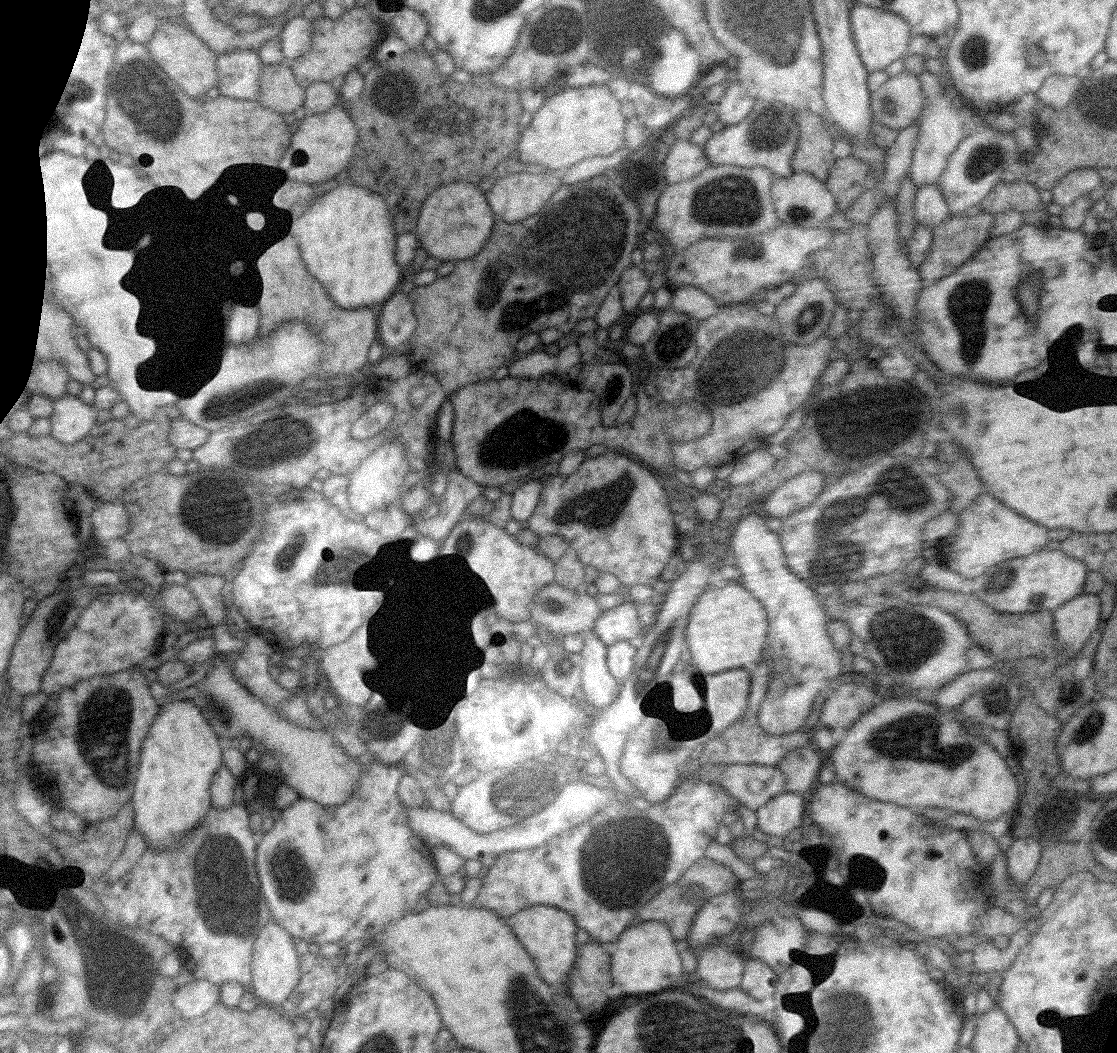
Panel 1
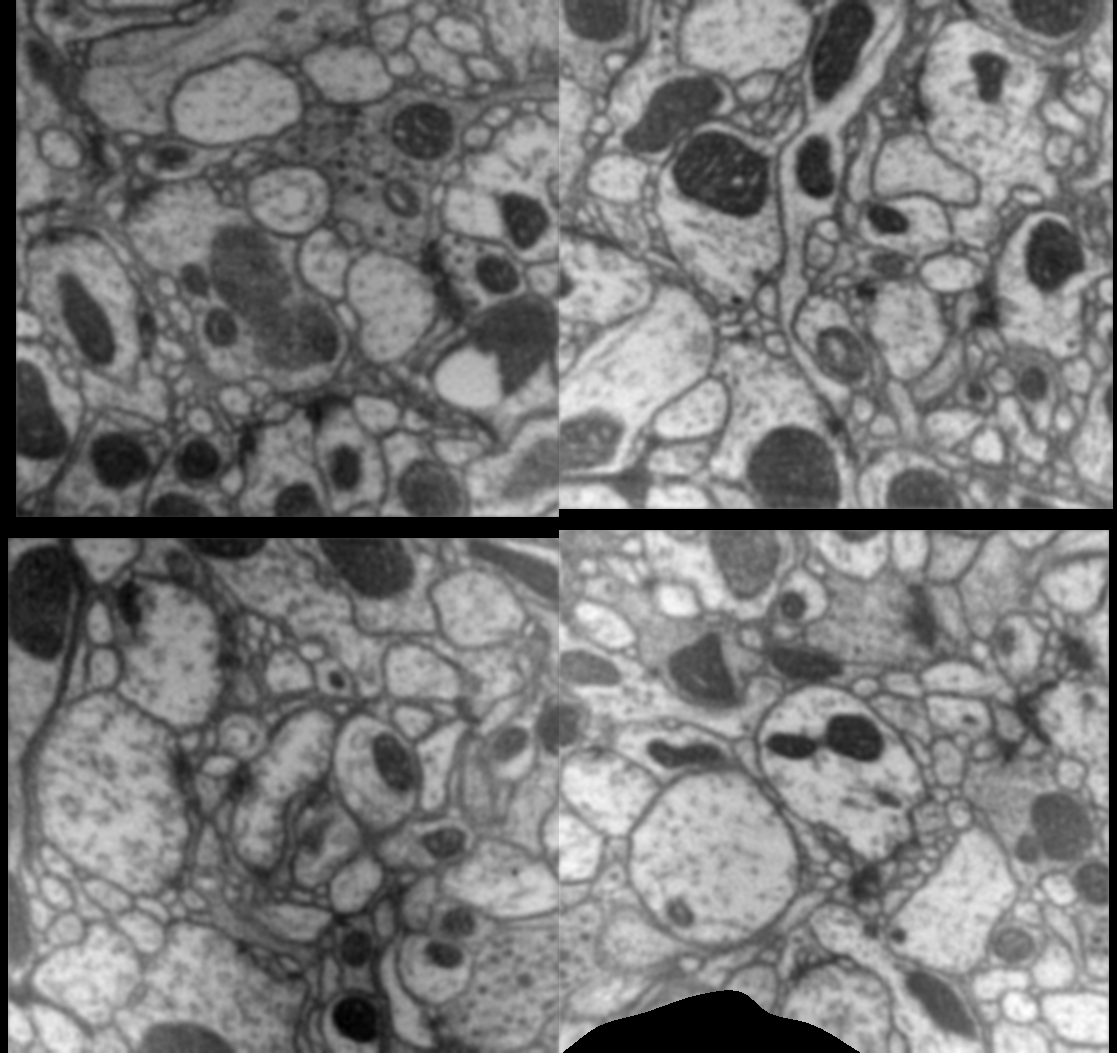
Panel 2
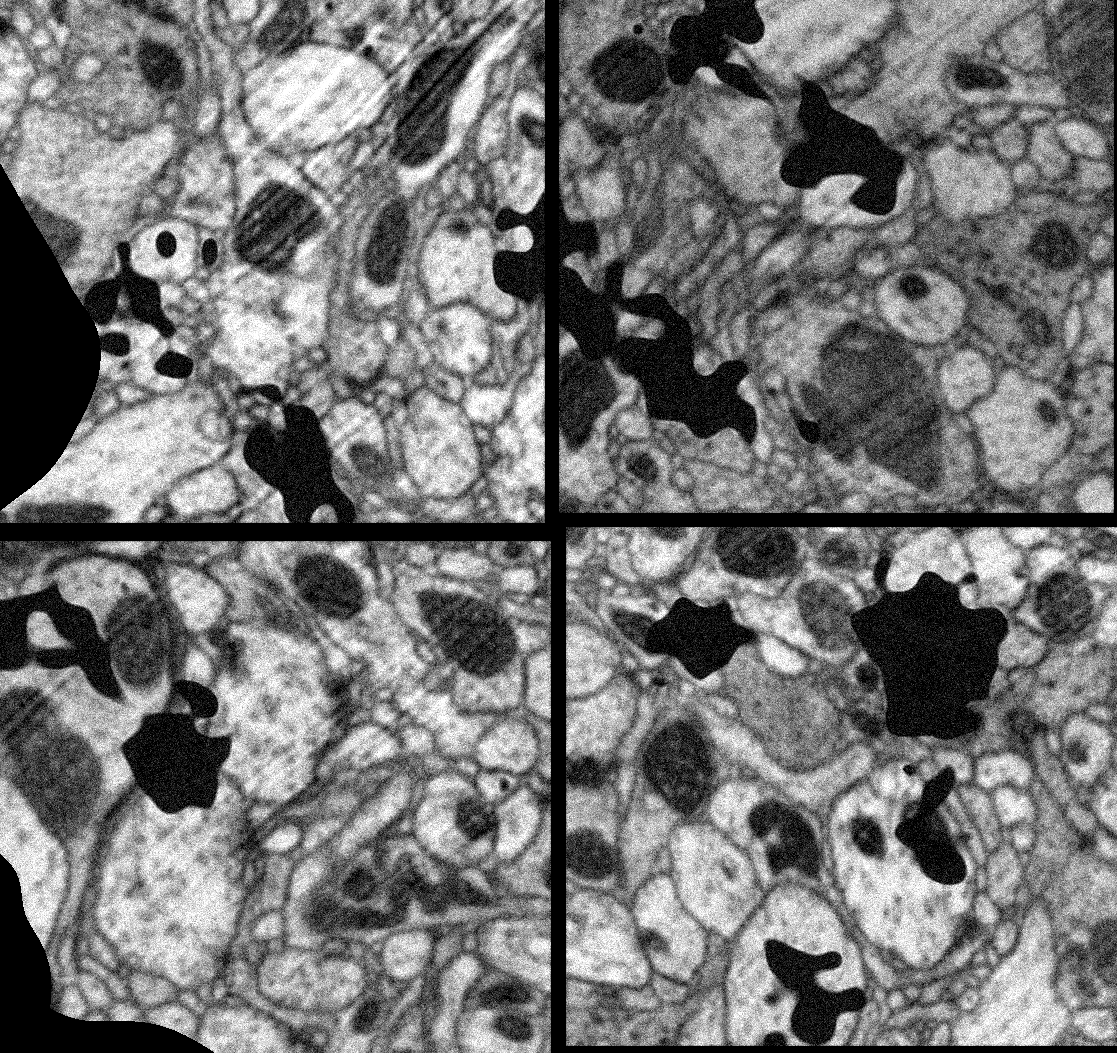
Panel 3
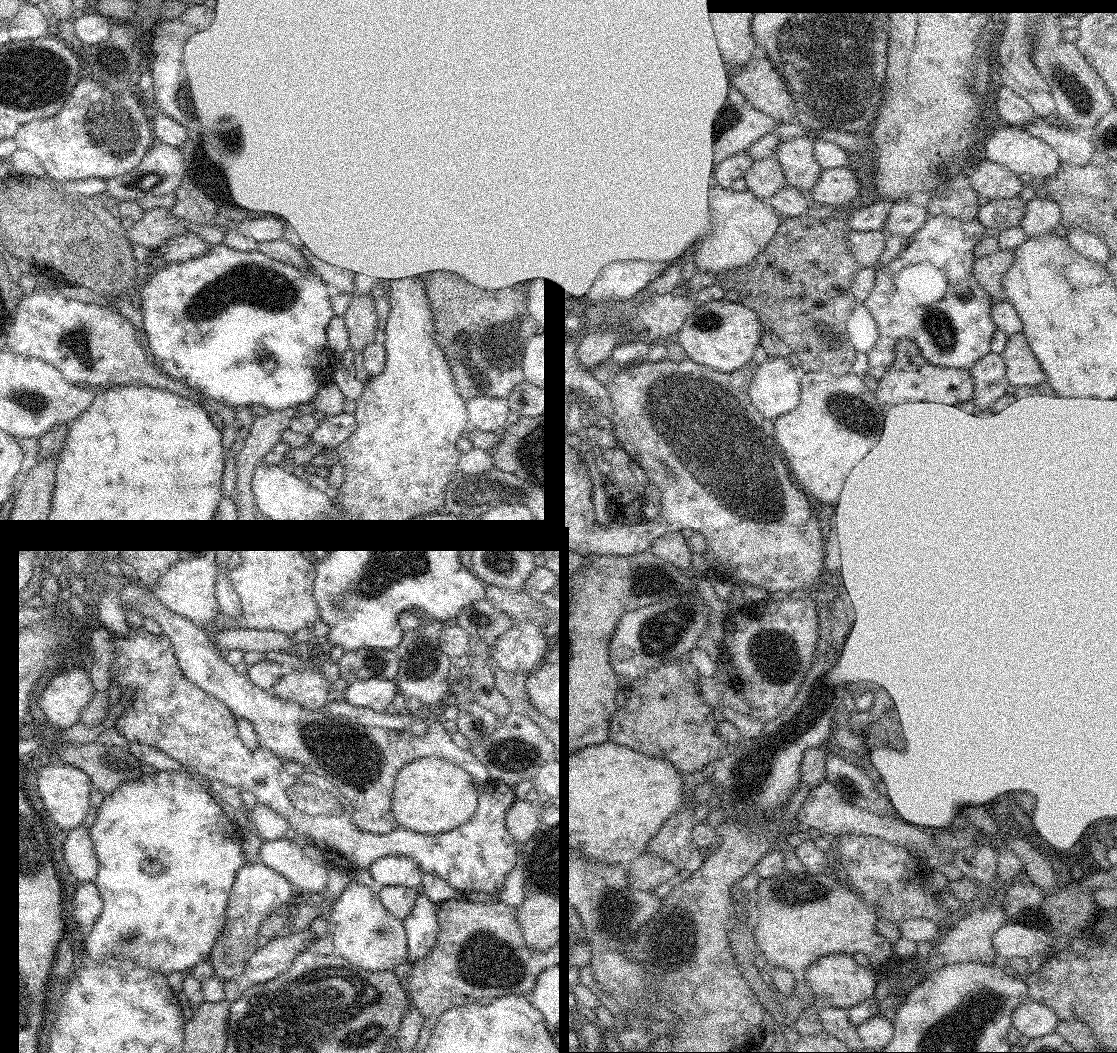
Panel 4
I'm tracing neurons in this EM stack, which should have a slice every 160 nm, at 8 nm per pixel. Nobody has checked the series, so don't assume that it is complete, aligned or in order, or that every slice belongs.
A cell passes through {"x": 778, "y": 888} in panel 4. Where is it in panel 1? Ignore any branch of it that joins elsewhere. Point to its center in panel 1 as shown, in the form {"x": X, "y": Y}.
{"x": 354, "y": 667}

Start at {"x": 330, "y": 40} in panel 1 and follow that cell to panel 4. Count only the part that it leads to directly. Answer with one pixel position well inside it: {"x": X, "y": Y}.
{"x": 802, "y": 170}

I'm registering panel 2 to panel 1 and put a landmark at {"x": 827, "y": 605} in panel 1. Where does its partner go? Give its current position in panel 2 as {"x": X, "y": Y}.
{"x": 528, "y": 688}

